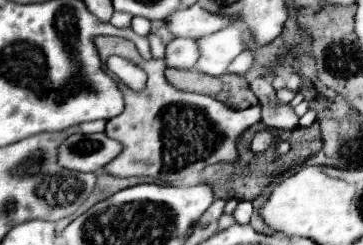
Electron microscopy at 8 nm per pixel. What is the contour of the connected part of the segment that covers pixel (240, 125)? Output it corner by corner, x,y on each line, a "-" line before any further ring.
99,36
95,39
101,60
105,63
107,57
111,55
135,59
135,64
143,71
147,71
147,85
143,91
131,91
127,85
115,79
121,91
125,93
125,111
119,117
107,121
105,133
111,139
117,139
123,145
123,151
117,159
113,159
105,167
109,175
115,177
143,175
143,177
155,177
163,183
175,183
191,173
201,173
207,165
237,161
239,159
235,147
237,139
245,129
249,129
259,121
263,121
271,129
283,129
283,131
289,131
299,123
295,109
289,103
277,101
277,91
265,77
253,79
249,83
261,107
255,105
247,109
231,109
209,95
187,93
171,87
171,83
167,83
165,79
167,65
163,59
144,60
132,42
117,38
121,37

